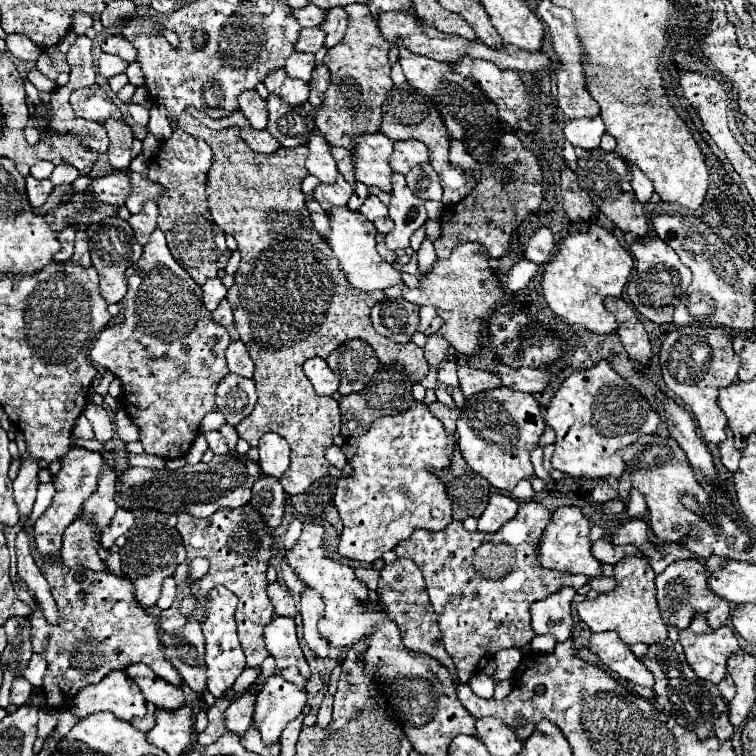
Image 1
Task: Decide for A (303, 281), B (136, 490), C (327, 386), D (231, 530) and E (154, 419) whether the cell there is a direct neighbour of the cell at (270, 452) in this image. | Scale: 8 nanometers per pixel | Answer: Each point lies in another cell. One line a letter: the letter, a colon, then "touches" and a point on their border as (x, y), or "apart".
A: touches (285, 440)
B: touches (260, 468)
C: apart
D: apart
E: apart

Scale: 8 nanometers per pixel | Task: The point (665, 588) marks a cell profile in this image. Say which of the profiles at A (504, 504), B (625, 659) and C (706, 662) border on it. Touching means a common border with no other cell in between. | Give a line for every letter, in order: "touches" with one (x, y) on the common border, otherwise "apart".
A: apart
B: apart
C: touches (707, 622)

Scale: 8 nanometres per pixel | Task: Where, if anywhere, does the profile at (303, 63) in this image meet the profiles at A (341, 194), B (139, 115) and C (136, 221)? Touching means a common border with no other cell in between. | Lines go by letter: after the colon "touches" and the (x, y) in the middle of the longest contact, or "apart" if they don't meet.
A: apart
B: apart
C: apart

